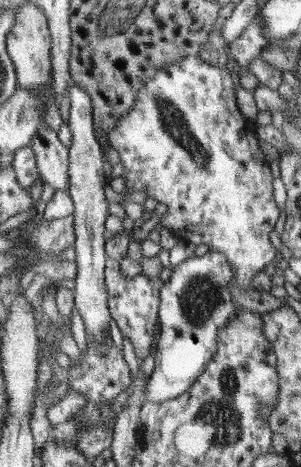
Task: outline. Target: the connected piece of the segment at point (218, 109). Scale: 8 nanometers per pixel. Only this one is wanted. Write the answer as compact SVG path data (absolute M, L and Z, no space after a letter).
M197 55L185 56L177 62L159 68L155 76L139 89L134 107L111 128L108 133L110 145L119 153L123 165L128 193L143 191L149 199L167 205L167 212L161 216L161 227L171 229L177 240L190 241L195 245L209 245L212 253L225 255L235 269L239 288L251 291L252 282L264 271L267 263L273 263L275 247L269 241L279 209L273 199L271 169L265 155L261 155L259 141L245 123L243 127L231 123L233 113L229 99L233 97L233 79L225 68L211 65Z

